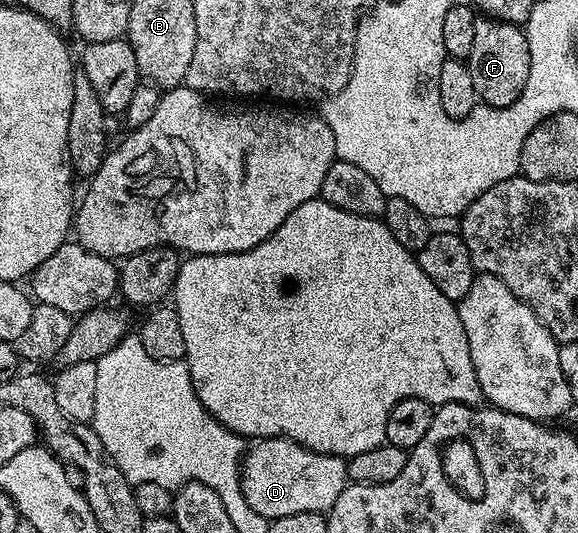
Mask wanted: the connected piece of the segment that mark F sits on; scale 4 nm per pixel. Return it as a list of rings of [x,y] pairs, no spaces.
[[[485,16],[475,17],[474,27],[476,32],[472,35],[472,52],[468,65],[472,72],[475,95],[488,106],[512,104],[520,96],[520,92],[524,92],[524,84],[528,84],[530,75],[526,31],[521,25]]]

